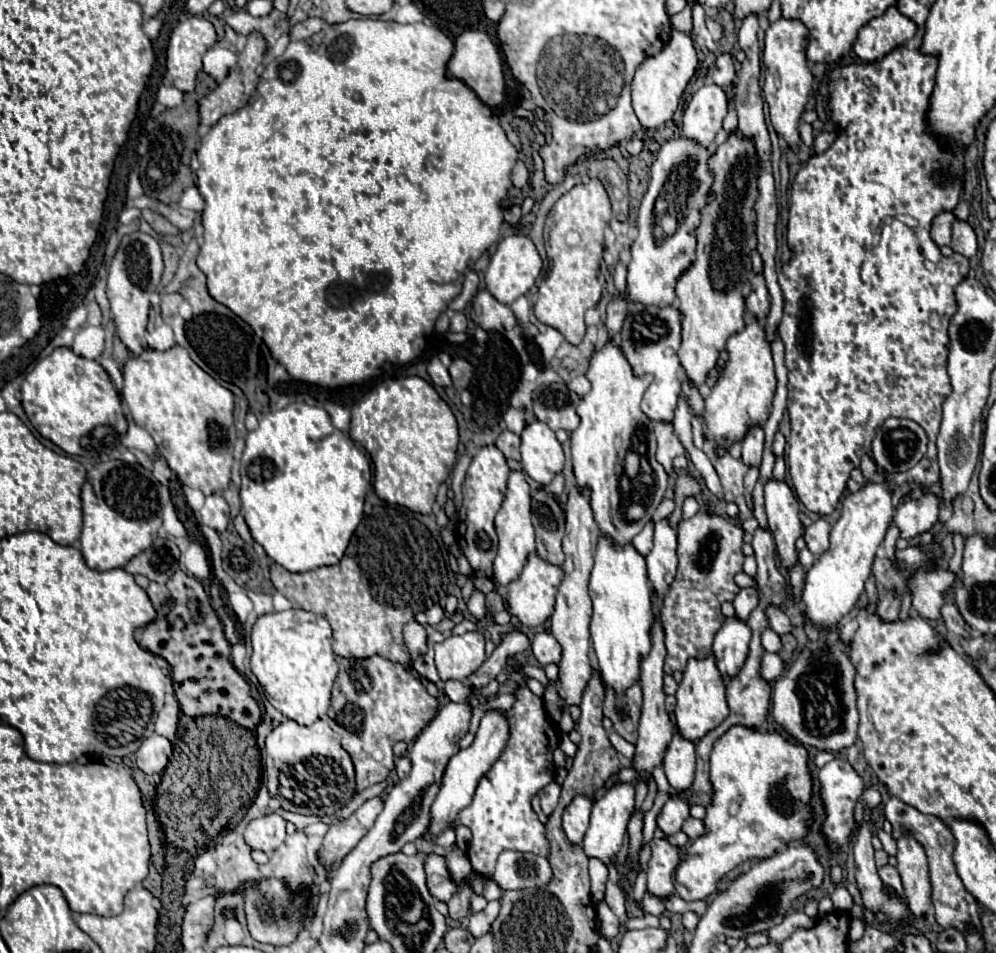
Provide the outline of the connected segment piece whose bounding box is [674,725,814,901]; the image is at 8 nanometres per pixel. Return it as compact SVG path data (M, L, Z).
M744 725L730 727L716 743L710 755L710 783L712 783L712 801L706 807L704 827L706 833L690 845L682 855L680 865L674 873L674 889L684 901L700 901L716 893L718 881L736 869L748 859L768 859L782 845L802 841L812 823L814 811L810 805L812 799L812 775L808 769L808 751L804 745L786 739L778 731L758 731Z

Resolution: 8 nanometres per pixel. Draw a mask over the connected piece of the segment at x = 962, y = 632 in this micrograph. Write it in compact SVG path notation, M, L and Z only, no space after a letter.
M948 603L944 605L944 607L942 607L942 617L948 631L959 637L970 637L969 631L963 627L966 626L966 624L955 604Z

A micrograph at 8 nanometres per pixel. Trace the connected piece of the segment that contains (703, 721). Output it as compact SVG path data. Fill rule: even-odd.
M708 655L704 659L688 659L688 665L684 669L684 679L676 691L676 725L682 731L682 735L686 735L686 739L690 741L698 741L702 735L706 735L706 731L718 727L718 723L722 723L722 719L726 719L726 715L730 713L728 703L726 703L726 687L724 687L724 677L716 667L716 659L714 655Z

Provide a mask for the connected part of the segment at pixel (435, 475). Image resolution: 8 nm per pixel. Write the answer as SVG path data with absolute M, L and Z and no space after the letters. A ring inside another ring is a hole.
M420 377L386 379L352 407L352 441L360 443L374 463L376 495L418 513L432 513L440 483L456 463L458 425L436 389Z

